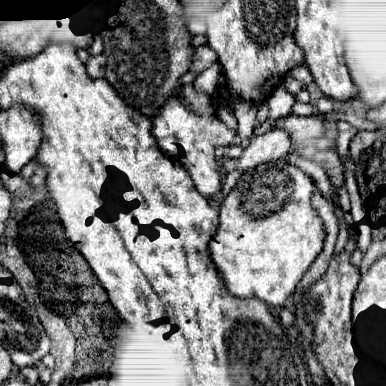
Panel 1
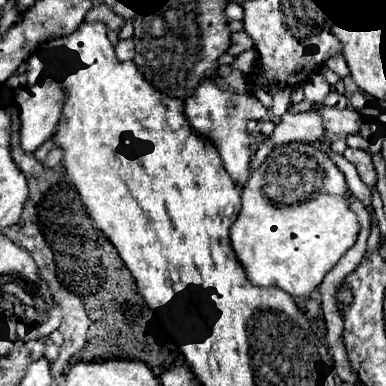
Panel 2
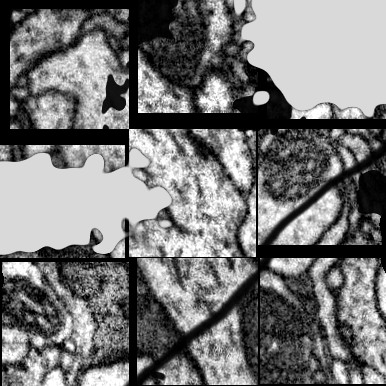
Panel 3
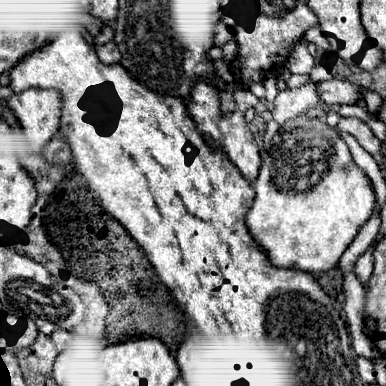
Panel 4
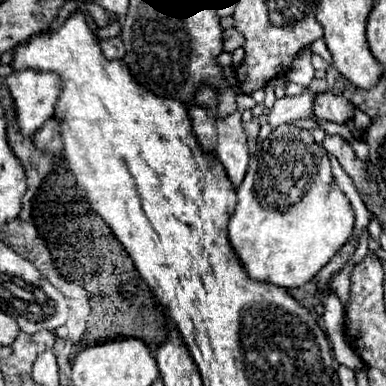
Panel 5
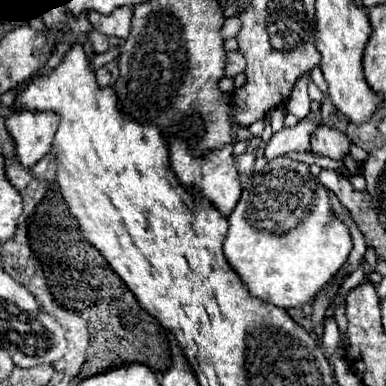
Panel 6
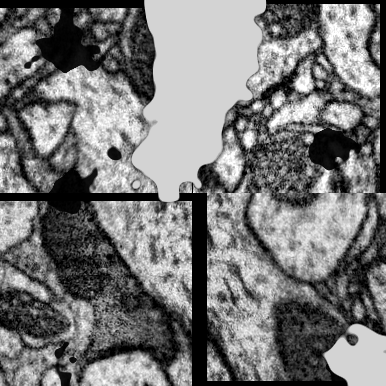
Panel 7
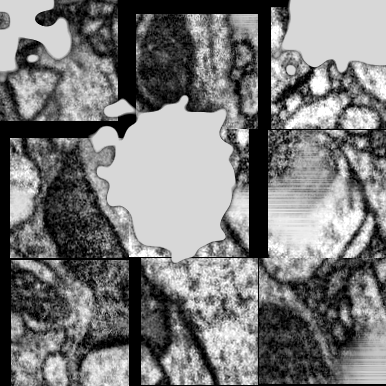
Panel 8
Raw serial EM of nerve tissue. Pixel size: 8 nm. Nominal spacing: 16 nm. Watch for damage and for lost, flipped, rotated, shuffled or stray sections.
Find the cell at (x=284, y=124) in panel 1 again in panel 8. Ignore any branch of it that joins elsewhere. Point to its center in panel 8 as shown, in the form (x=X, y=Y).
(x=363, y=124)

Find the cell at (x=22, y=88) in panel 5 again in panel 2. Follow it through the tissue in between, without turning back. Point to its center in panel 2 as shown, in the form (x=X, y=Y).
(x=42, y=106)

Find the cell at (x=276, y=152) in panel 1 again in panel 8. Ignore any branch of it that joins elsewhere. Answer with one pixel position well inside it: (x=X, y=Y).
(x=323, y=115)

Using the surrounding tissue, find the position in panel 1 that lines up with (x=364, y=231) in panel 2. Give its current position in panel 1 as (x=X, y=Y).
(x=332, y=237)

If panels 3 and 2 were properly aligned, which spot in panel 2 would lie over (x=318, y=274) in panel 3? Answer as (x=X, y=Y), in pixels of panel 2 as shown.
(x=328, y=292)

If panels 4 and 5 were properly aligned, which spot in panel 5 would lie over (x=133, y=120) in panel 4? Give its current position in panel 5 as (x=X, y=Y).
(x=129, y=121)

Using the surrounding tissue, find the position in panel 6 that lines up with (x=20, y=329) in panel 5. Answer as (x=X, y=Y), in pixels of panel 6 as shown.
(x=16, y=365)

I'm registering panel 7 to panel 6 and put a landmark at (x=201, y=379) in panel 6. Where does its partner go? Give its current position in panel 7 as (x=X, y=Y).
(x=226, y=357)

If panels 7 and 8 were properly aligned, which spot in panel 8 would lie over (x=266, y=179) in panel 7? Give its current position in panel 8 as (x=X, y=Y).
(x=281, y=178)

